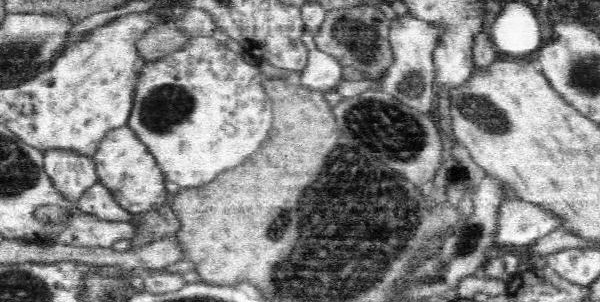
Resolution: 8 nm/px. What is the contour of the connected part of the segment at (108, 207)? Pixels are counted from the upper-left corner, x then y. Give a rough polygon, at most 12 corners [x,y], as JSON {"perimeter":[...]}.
{"perimeter":[[100,182],[77,202],[82,215],[130,222],[127,213]]}

